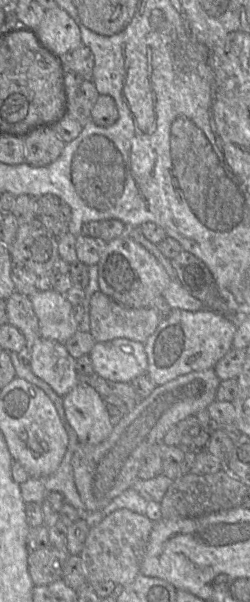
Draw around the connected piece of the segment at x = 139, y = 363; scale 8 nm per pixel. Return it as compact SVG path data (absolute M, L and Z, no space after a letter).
M128 338L96 342L89 357L99 377L113 382L130 382L148 369L144 343Z

